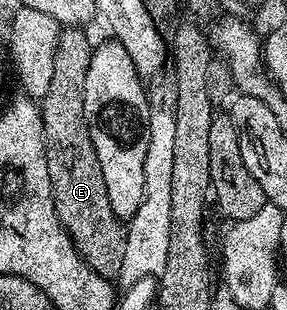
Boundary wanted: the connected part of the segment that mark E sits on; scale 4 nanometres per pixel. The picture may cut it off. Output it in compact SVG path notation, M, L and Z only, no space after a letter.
M68 27L56 38L54 75L50 78L50 88L39 102L40 118L44 124L44 150L54 207L62 227L88 266L98 271L98 275L116 279L122 271L126 229L121 218L116 217L110 207L106 179L102 179L102 167L98 163L98 155L94 151L94 143L84 118L86 67L90 67L94 48L93 42L88 42L84 33L87 32L83 28Z

